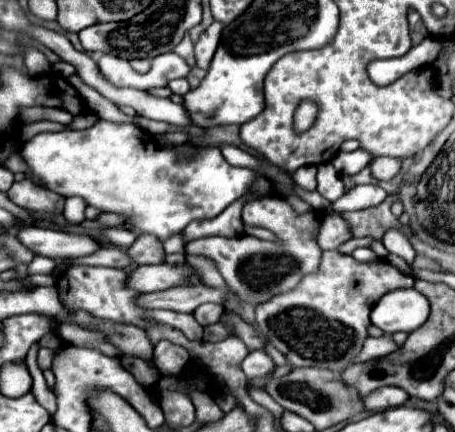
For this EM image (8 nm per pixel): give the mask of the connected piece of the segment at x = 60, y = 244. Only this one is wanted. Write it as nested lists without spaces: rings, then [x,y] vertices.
[[[26,225],[18,233],[18,239],[32,251],[36,251],[42,257],[58,257],[58,259],[74,259],[92,255],[100,249],[98,241],[86,235],[70,235],[50,229],[40,229]]]

